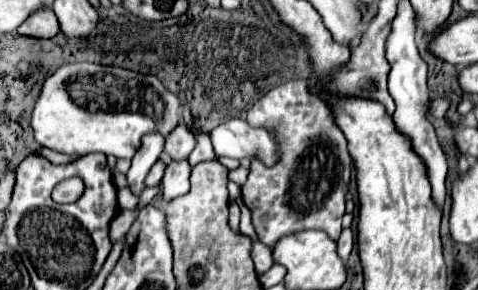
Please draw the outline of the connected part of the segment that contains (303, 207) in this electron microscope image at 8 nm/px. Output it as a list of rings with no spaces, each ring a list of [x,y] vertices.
[[[291,80],[273,88],[247,114],[251,126],[269,126],[281,142],[281,162],[267,168],[261,162],[251,162],[251,172],[241,188],[242,200],[251,210],[251,222],[257,240],[273,246],[281,234],[297,230],[323,230],[337,240],[341,234],[341,218],[345,214],[345,194],[351,178],[351,158],[345,136],[333,126],[329,106],[321,98],[305,90],[307,80]]]

